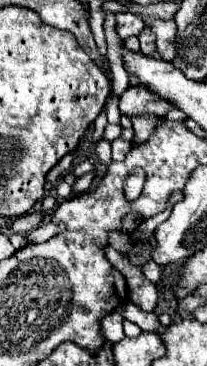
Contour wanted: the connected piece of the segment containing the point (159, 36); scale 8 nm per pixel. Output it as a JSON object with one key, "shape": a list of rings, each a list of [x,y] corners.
{"shape":[[[146,21],[146,25],[152,25],[156,33],[156,51],[160,53],[160,59],[170,63],[176,57],[176,51],[174,51],[176,23],[174,21]]]}

